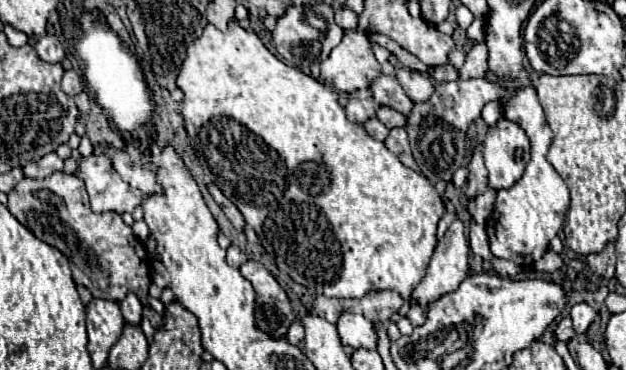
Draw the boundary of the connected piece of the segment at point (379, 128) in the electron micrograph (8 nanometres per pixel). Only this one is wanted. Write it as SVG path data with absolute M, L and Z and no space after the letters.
M373 117L373 119L369 119L365 125L365 131L373 137L373 139L379 139L379 141L385 141L385 137L389 135L389 129L377 119L377 117Z

